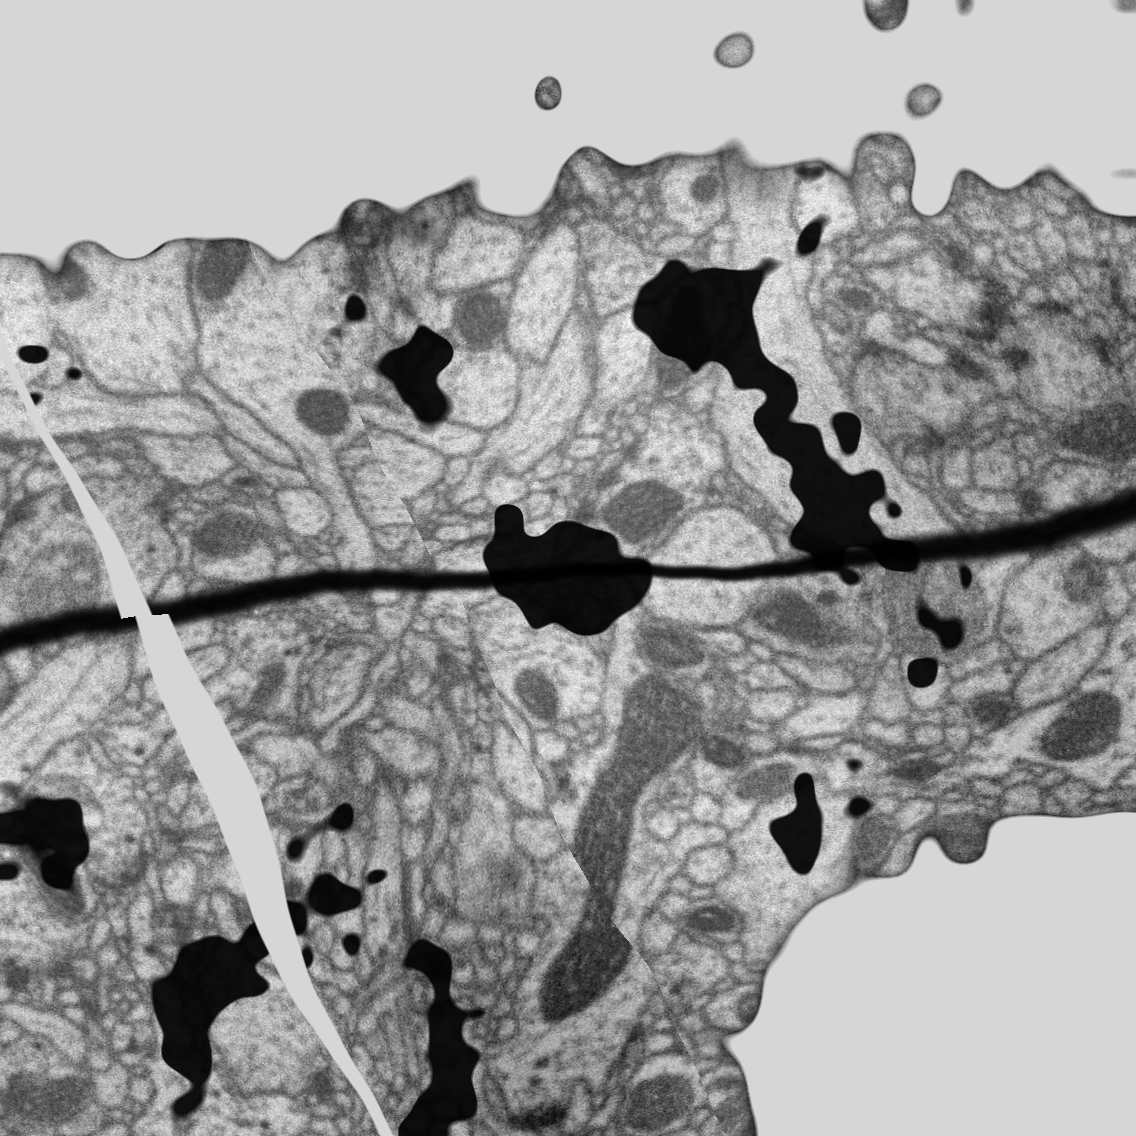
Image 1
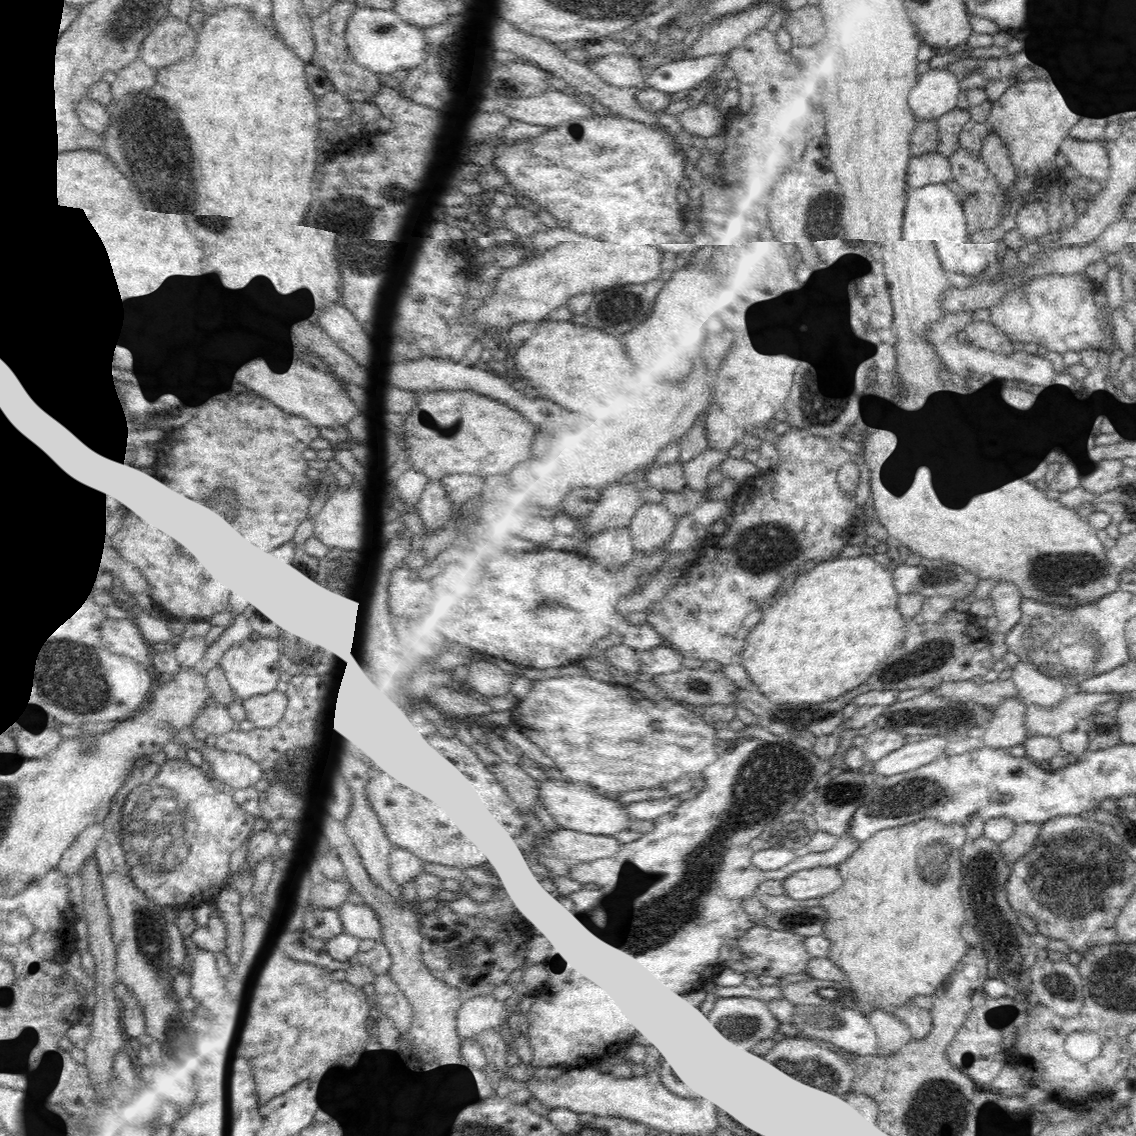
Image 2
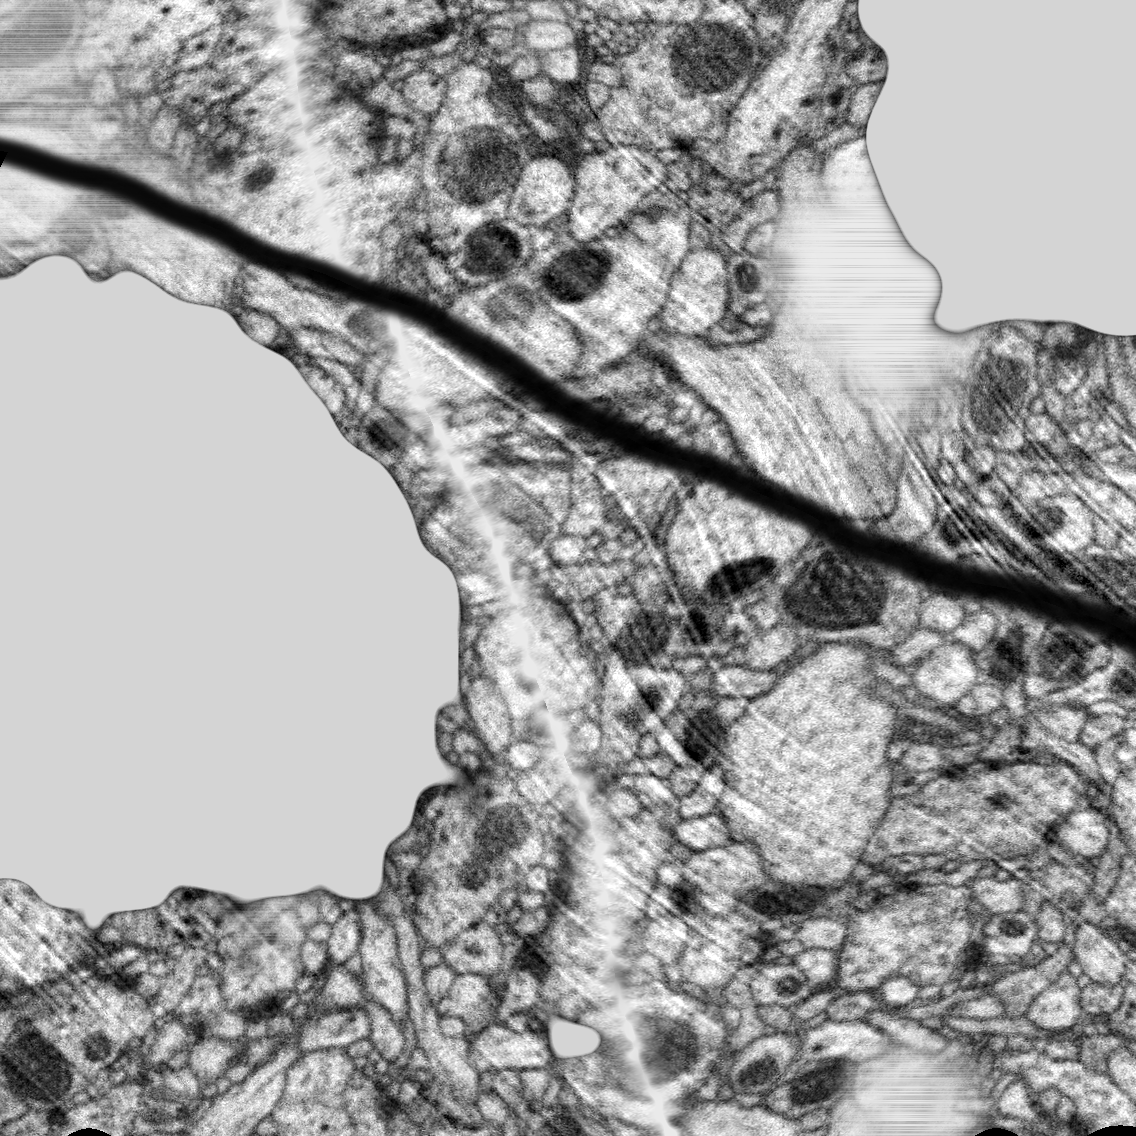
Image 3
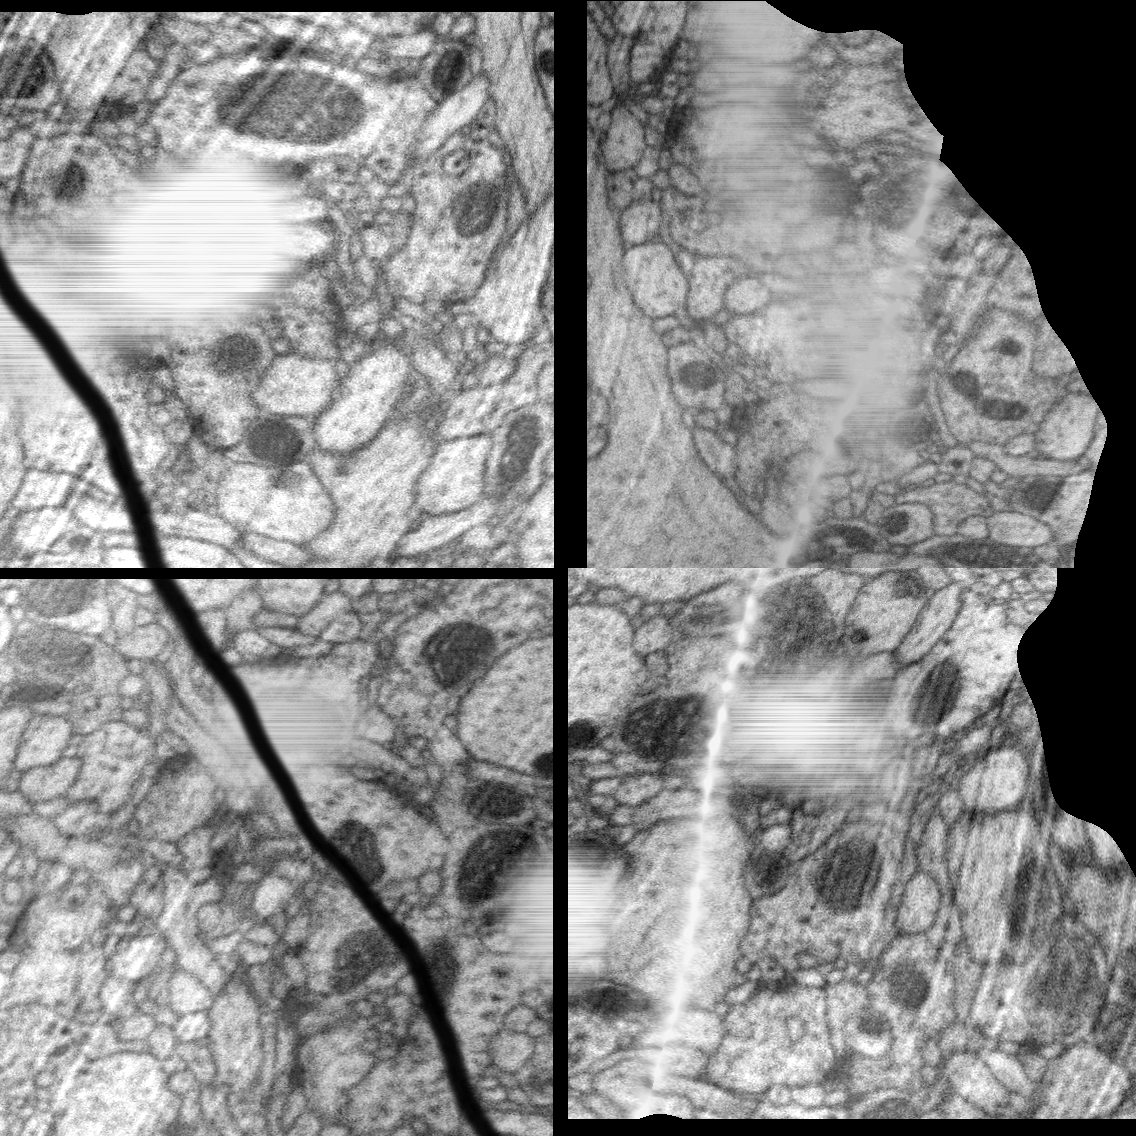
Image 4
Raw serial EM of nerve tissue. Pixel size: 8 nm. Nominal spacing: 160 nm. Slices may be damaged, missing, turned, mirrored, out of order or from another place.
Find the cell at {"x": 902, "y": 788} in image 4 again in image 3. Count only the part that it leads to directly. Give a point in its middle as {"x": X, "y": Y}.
{"x": 1066, "y": 722}

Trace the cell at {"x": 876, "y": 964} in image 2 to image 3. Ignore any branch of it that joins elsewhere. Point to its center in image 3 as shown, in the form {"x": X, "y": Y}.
{"x": 805, "y": 788}

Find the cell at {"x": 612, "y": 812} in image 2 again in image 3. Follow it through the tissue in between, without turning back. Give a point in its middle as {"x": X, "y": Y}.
{"x": 488, "y": 715}

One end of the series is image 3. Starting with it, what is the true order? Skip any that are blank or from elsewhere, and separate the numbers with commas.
3, 4, 1, 2

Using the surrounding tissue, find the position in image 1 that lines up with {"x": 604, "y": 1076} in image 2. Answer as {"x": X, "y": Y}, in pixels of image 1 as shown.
{"x": 574, "y": 1124}

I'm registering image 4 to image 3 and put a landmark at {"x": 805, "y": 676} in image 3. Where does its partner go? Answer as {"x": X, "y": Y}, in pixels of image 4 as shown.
{"x": 675, "y": 801}

